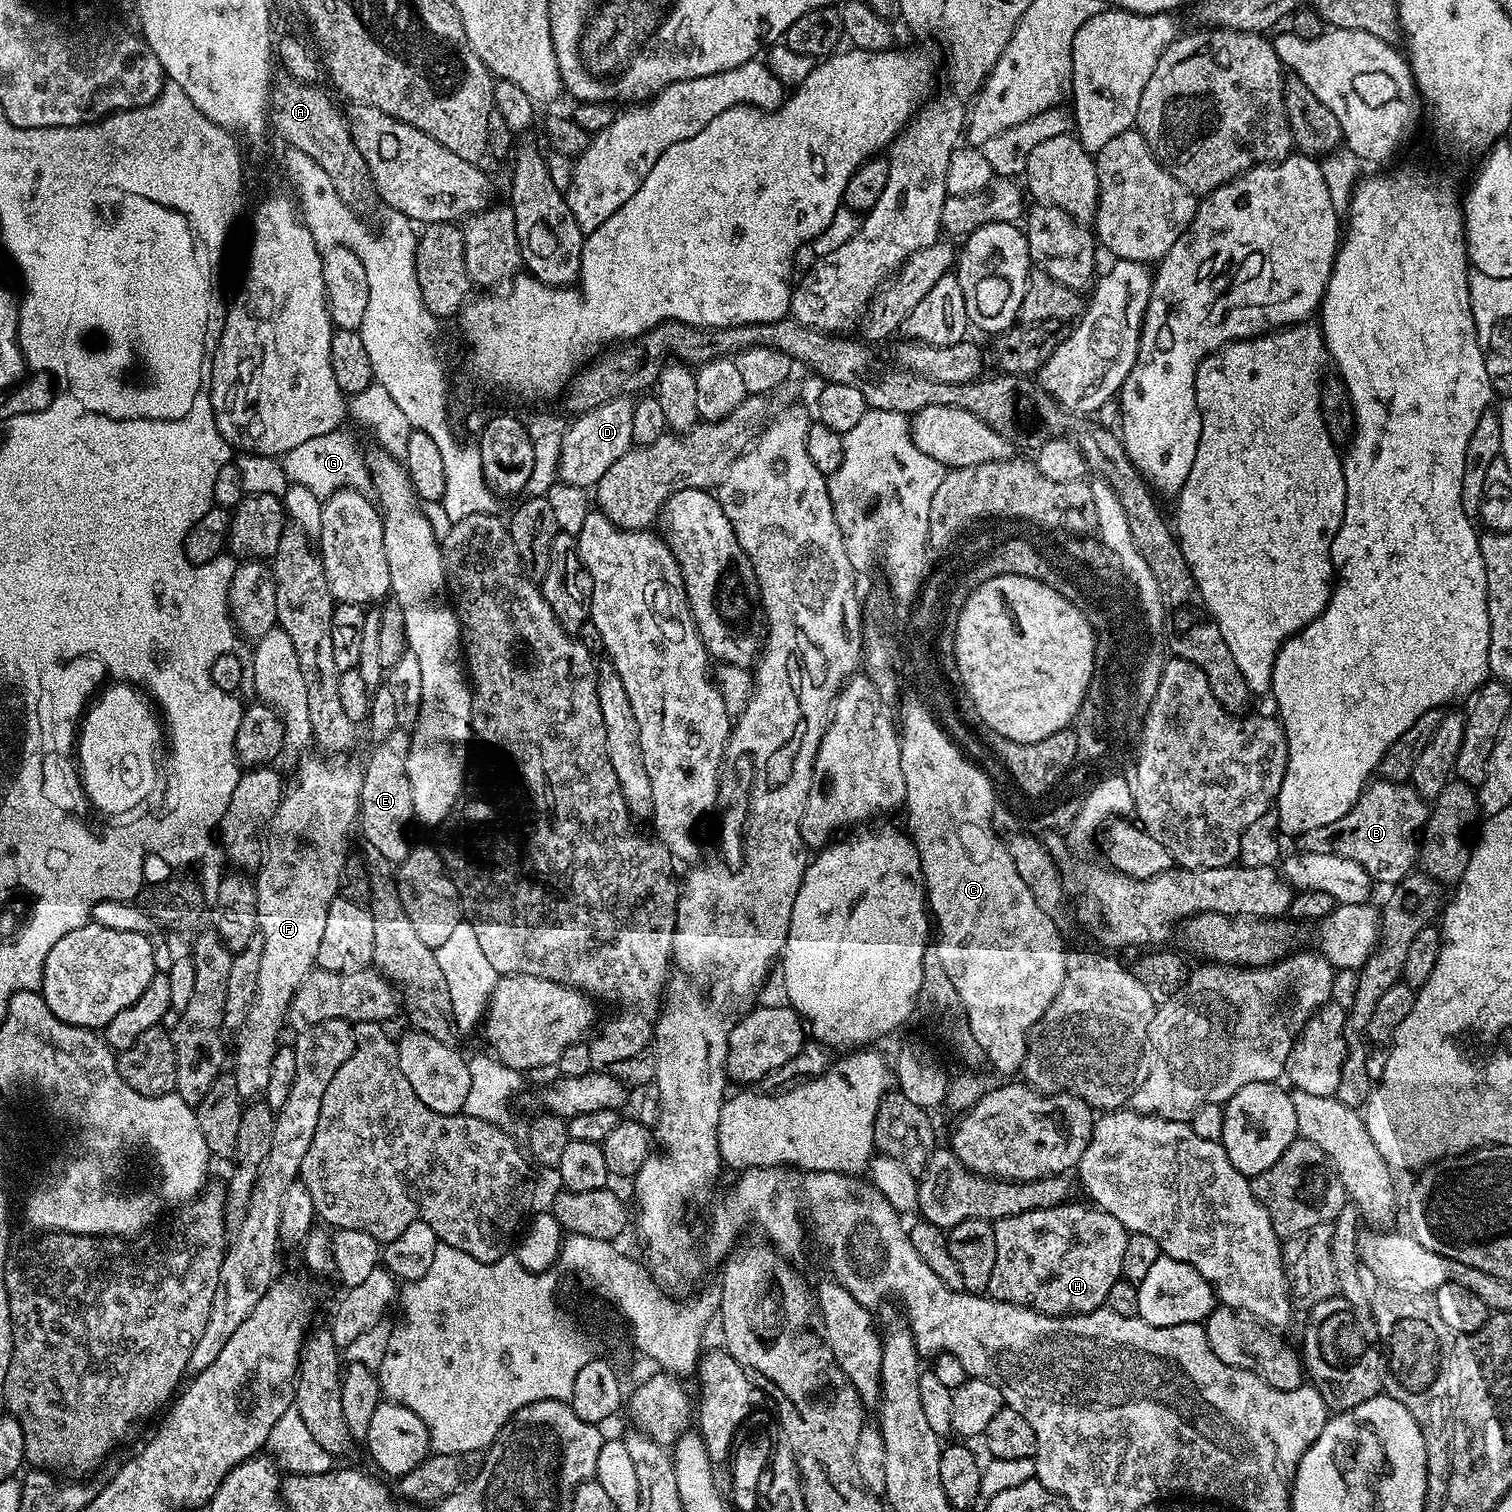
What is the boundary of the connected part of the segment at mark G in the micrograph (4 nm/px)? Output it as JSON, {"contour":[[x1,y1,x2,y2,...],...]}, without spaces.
{"contour":[[337,430,319,435,318,438,308,439,301,446,296,446,294,450,285,453,282,465,289,481,308,488,321,500,328,499,342,488,365,491,371,485,369,465,360,457,355,442,343,432]]}

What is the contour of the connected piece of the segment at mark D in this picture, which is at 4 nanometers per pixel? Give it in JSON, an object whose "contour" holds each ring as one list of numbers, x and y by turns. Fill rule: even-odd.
{"contour":[[620,396,589,411,579,413,570,428,563,431,561,456,559,456,559,479,565,484,587,489,595,487,604,473,634,446,633,406,631,397]]}

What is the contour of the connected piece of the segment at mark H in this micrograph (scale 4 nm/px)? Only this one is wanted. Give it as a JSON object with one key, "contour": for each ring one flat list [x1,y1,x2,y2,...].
{"contour":[[1091,1203,1055,1204,1052,1208,1030,1210,994,1224,994,1274,990,1274,987,1295,993,1300,1033,1308,1047,1316,1087,1314,1108,1303,1110,1286,1121,1280,1122,1254,1130,1235,1127,1228,1110,1214]]}

